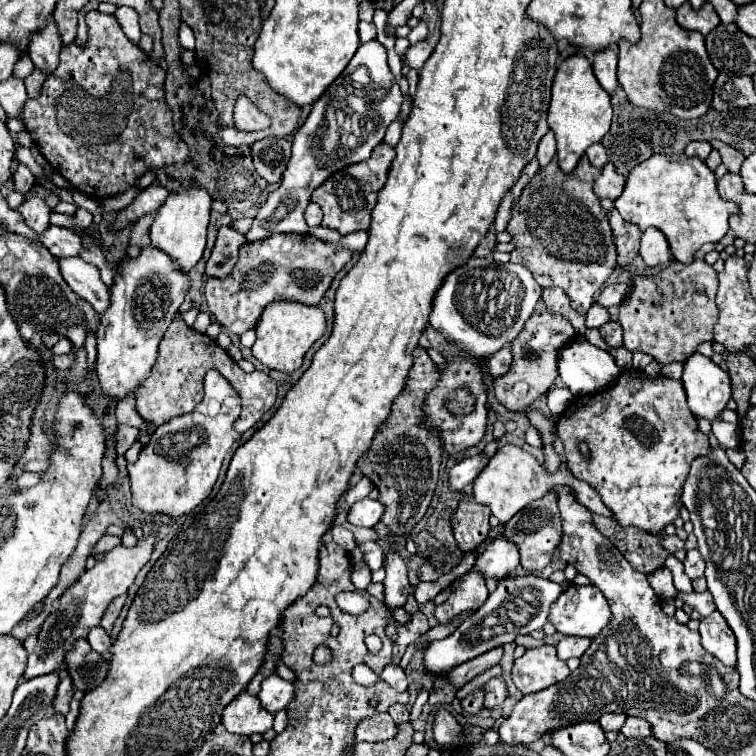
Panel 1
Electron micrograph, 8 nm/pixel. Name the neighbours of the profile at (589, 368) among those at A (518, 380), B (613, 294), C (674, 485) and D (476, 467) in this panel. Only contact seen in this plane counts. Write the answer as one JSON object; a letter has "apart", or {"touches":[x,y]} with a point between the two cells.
{"A":{"touches":[558,355]},"B":"apart","C":{"touches":[600,390]},"D":"apart"}

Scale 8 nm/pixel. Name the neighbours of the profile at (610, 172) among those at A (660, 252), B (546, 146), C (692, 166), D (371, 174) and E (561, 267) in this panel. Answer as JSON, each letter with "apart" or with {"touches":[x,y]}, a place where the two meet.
{"A":"apart","B":"apart","C":{"touches":[623,190]},"D":"apart","E":{"touches":[593,189]}}

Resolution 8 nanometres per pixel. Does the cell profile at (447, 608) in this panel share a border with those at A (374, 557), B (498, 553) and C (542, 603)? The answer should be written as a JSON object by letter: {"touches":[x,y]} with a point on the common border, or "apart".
{"A":"apart","B":{"touches":[480,575]},"C":{"touches":[484,602]}}

